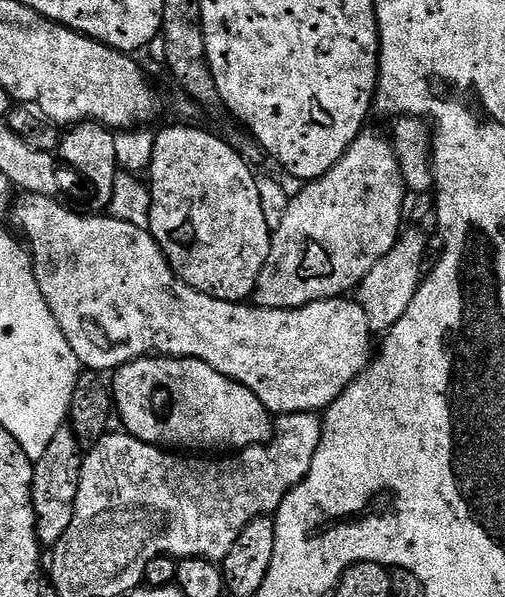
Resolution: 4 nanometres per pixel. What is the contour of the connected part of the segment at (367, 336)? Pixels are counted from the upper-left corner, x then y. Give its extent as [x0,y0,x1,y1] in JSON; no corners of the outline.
[10,192,374,416]

